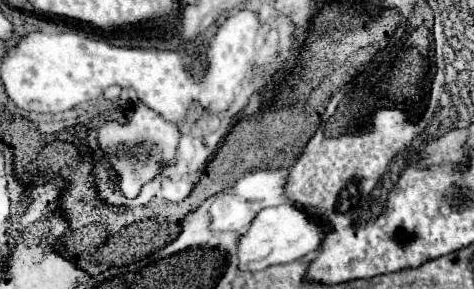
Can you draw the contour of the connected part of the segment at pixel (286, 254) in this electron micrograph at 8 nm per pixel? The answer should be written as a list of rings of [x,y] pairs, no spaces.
[[[283,203],[277,207],[265,207],[261,209],[255,219],[251,221],[247,233],[243,233],[237,241],[237,257],[239,257],[239,269],[241,271],[261,271],[271,265],[279,263],[293,263],[309,253],[315,253],[325,233],[331,229],[331,225],[317,225],[311,221],[303,209]]]

